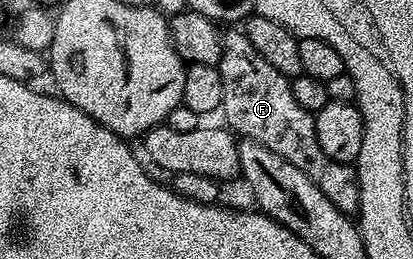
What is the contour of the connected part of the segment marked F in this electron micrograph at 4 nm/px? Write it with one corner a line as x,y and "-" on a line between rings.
242,29
224,30
222,36
223,52
217,66
221,73
221,85
223,86
221,115
227,118
226,126
236,136
257,141
265,145
265,149
273,149
277,157
285,157
289,165
297,165
297,169
301,169
301,173
305,173
305,177
309,177
313,185
317,185
317,189
321,189
321,193
325,193
325,197
329,197
329,201
333,201
333,205
341,209
341,213
354,216
358,212
361,201
361,189
355,176
355,168
350,163
335,163
329,157
325,157
325,149
321,149
321,144
317,142
317,125
314,114
301,109
301,105
297,105
297,100
293,98
291,80
277,73
277,69
273,69
273,65
269,65
269,61
265,61
265,57
261,57
261,53
253,49
249,37
245,37

